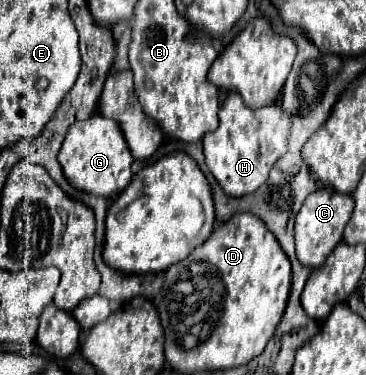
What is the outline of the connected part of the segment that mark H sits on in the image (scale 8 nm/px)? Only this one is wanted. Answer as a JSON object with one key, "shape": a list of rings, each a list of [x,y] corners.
{"shape":[[[236,92],[228,94],[224,104],[220,106],[218,116],[220,126],[202,138],[206,166],[228,196],[240,198],[244,194],[254,194],[262,184],[268,182],[268,174],[276,160],[286,154],[292,118],[280,104],[252,110]]]}

